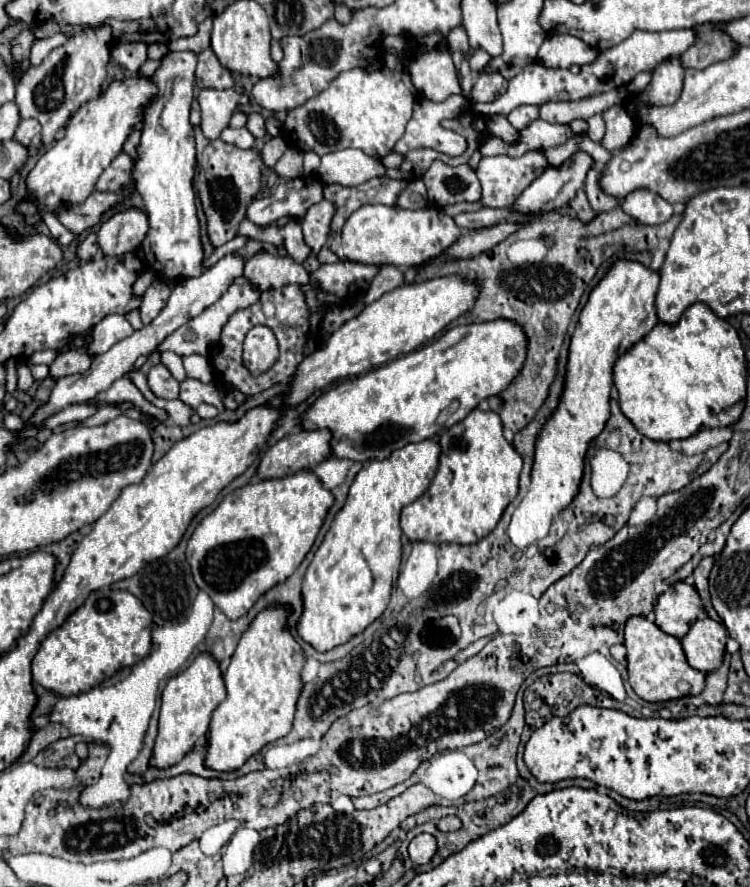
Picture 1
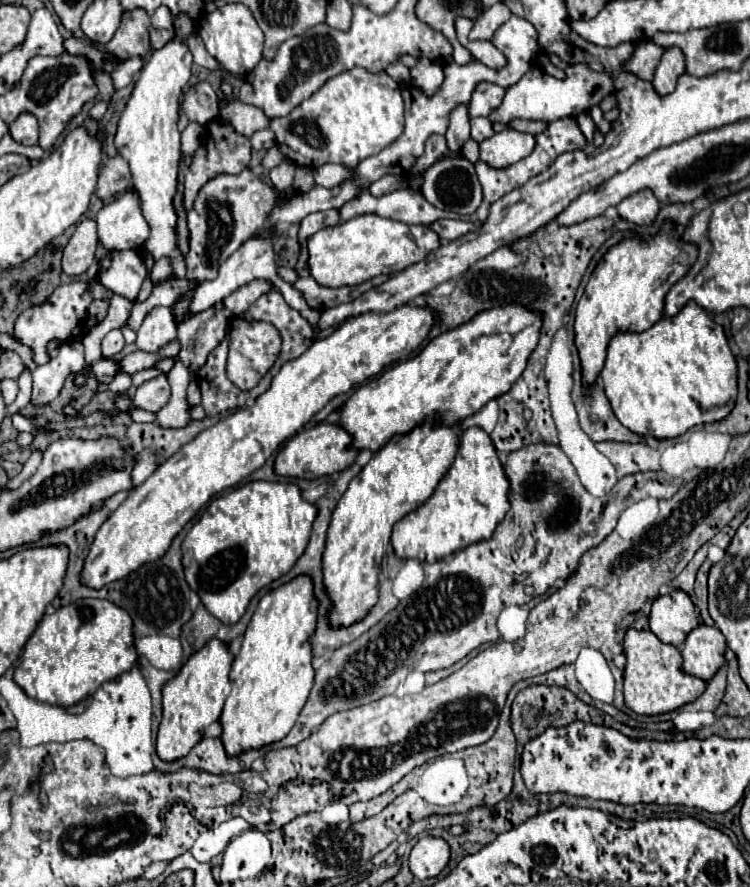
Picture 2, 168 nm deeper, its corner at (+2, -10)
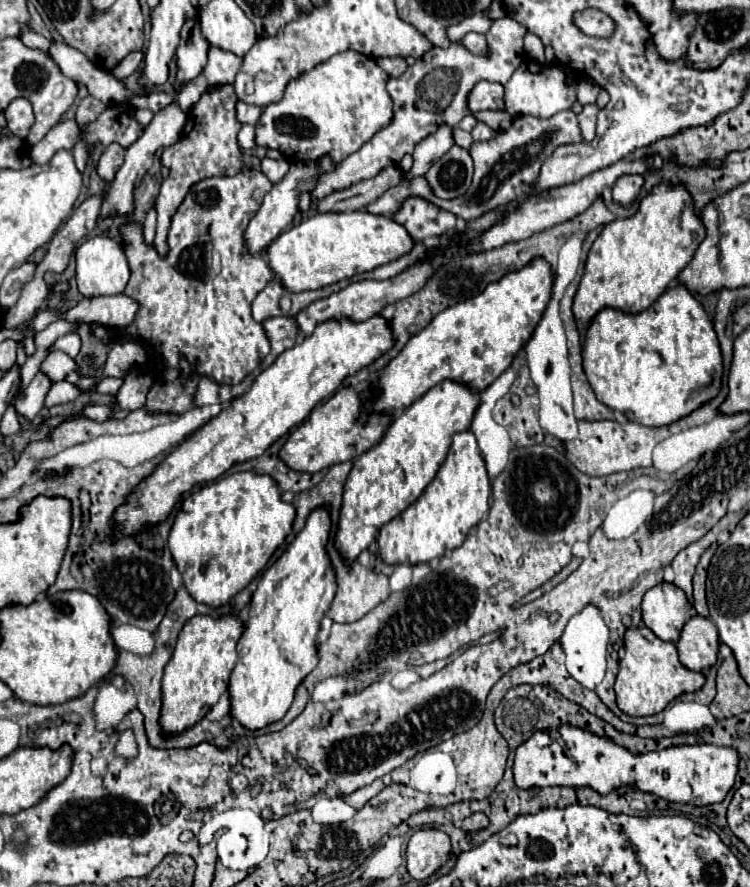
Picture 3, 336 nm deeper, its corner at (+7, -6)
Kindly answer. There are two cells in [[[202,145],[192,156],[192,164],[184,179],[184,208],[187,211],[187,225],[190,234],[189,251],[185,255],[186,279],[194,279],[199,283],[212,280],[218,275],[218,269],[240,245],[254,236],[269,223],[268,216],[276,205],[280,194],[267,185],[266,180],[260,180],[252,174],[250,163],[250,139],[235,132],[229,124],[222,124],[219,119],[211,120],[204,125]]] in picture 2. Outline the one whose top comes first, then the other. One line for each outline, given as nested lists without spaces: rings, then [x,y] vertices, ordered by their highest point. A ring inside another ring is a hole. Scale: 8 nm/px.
[[[219,119],[211,120],[204,125],[204,128],[202,145],[192,156],[192,164],[190,164],[184,179],[183,204],[186,211],[191,210],[198,191],[208,180],[218,176],[218,174],[236,175],[245,168],[251,168],[252,166],[250,163],[250,153],[253,154],[253,151],[250,139],[236,133],[229,124],[222,124]]]
[[[245,168],[238,174],[218,174],[208,180],[198,191],[194,205],[187,211],[187,225],[190,234],[189,251],[185,255],[186,279],[199,283],[212,280],[218,269],[240,245],[254,236],[269,223],[268,216],[276,205],[280,194],[252,174],[252,168]]]

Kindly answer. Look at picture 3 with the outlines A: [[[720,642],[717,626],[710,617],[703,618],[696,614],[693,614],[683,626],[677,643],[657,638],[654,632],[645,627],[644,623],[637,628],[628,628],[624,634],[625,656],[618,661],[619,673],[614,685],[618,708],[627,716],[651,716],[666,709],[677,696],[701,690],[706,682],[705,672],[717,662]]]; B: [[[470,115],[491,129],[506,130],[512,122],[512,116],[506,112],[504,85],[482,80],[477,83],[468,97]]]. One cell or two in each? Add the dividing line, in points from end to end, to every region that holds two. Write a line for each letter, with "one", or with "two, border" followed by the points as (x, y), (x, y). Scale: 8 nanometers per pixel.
A: two, border (676, 643), (678, 659), (686, 667), (704, 672)
B: two, border (504, 109), (480, 110), (470, 113)

